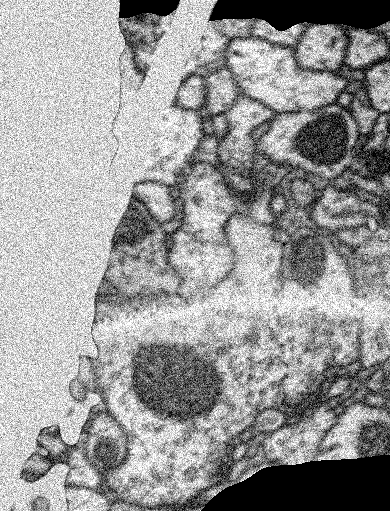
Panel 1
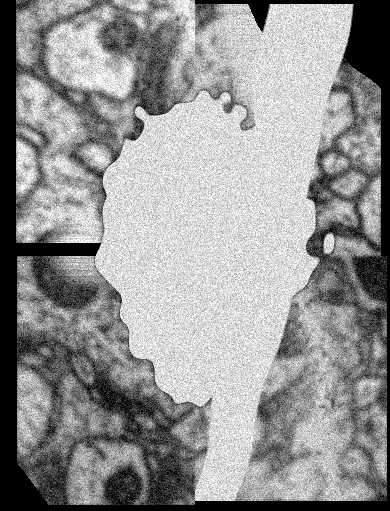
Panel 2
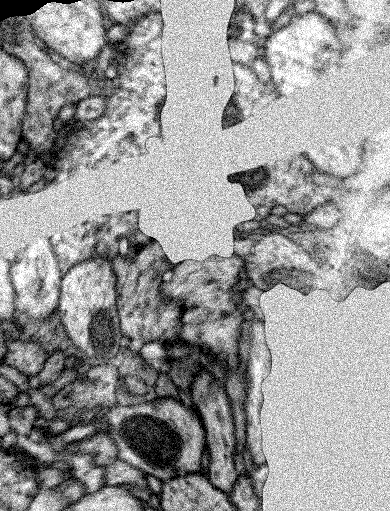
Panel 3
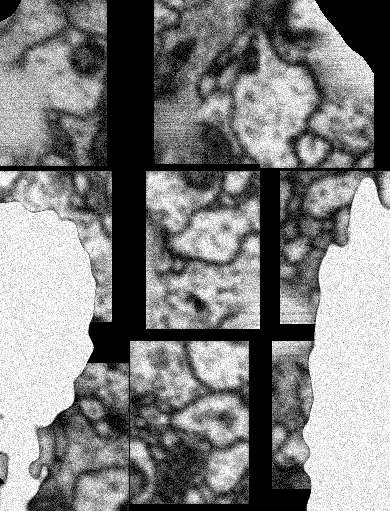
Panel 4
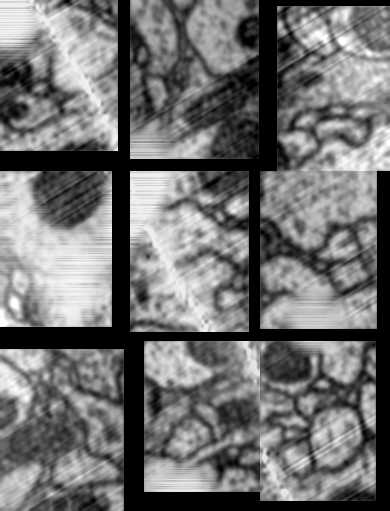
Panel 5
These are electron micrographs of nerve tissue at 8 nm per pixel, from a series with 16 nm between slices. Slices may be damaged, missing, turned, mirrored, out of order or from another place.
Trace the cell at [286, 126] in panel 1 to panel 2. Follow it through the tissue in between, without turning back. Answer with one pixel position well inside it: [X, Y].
[380, 271]

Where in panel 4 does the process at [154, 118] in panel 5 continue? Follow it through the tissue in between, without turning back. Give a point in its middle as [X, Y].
[81, 182]

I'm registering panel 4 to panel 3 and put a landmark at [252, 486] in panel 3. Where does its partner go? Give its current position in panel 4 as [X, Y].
[319, 162]

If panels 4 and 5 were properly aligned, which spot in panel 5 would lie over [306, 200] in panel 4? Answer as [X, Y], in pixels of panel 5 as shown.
[268, 264]

